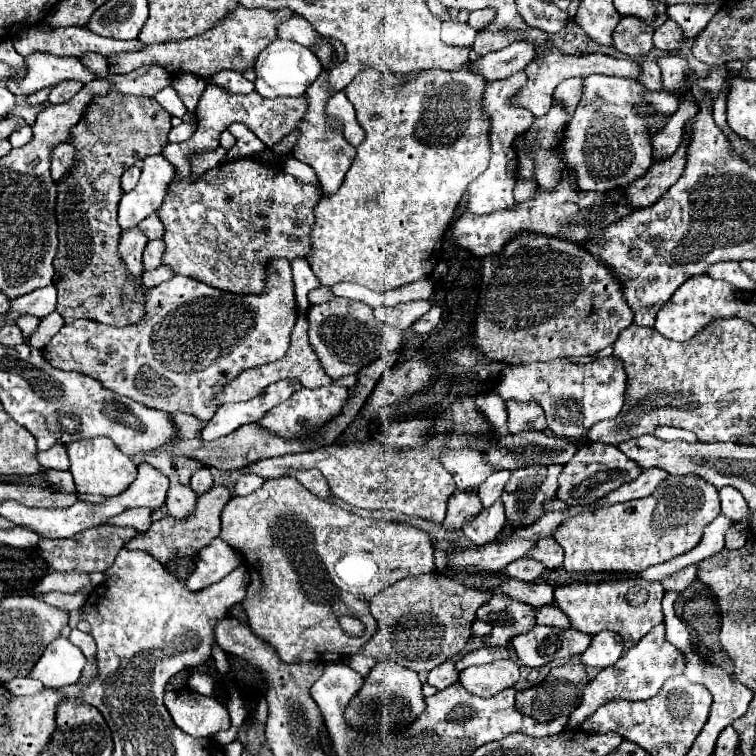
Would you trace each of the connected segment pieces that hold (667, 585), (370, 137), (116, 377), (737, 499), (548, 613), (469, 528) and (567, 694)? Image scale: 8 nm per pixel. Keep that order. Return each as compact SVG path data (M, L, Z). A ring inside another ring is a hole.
M686 566L686 568L682 568L680 572L676 572L676 574L672 574L670 578L666 578L664 582L662 582L662 586L664 586L664 590L676 590L676 592L682 592L684 588L688 588L694 580L696 580L696 576L698 576L698 566Z
M364 66L362 72L358 72L354 76L354 80L348 84L348 88L344 90L348 100L354 104L356 108L356 116L358 116L358 124L364 128L366 132L366 140L358 146L358 154L340 186L340 190L332 196L324 196L316 208L316 226L314 226L314 232L312 232L312 240L314 240L314 252L310 256L310 268L312 272L316 274L316 278L324 284L324 286L334 286L338 282L356 282L356 284L362 284L370 290L376 290L376 292L386 292L386 290L392 290L392 288L398 288L398 286L404 286L404 284L410 284L410 282L416 282L416 280L424 280L428 278L436 264L440 262L440 256L442 256L442 238L444 238L444 232L454 216L454 210L456 210L456 204L460 202L464 190L468 188L470 182L474 182L486 168L488 168L488 162L490 162L490 118L484 110L484 88L486 88L486 78L480 76L478 72L472 72L470 68L462 68L462 70L418 70L418 72L408 72L408 80L402 82L400 86L394 86L394 94L386 94L386 90L390 88L390 84L386 82L388 76L394 74L394 72L380 72L378 68L370 68L370 66Z
M274 260L268 272L268 288L262 296L230 294L210 288L188 276L174 276L146 294L144 316L136 324L124 328L98 324L88 318L64 324L60 332L44 346L44 358L60 370L72 370L88 374L100 380L116 394L128 396L148 408L164 412L188 412L198 420L208 422L218 406L214 404L214 392L218 392L238 372L280 360L290 348L290 336L296 324L298 308L294 304L294 284L288 260Z
M732 486L720 488L720 502L722 502L722 512L732 520L744 518L748 512L748 504L746 504L744 496Z
M546 604L536 608L536 624L548 624L548 626L556 626L556 628L568 628L570 620L566 614L560 612L558 606L554 604Z
M498 500L494 506L482 510L472 522L464 526L464 534L478 546L488 544L496 540L506 526L506 516L504 516L504 506Z
M572 656L566 664L550 668L548 676L546 676L542 682L536 682L536 684L532 684L530 688L518 690L518 694L516 694L516 704L518 704L518 708L520 708L524 714L534 716L536 720L546 722L546 720L552 720L552 718L556 718L556 716L570 714L570 712L580 704L586 684L588 684L588 670L586 670L586 666L582 666L580 656Z

